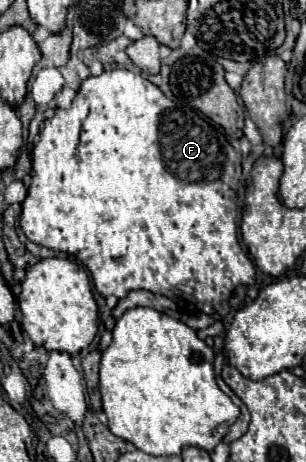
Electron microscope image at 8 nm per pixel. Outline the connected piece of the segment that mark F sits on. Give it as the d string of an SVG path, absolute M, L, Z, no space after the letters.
M124 68L116 70L106 70L100 76L90 76L82 82L78 96L66 110L54 112L52 118L44 122L44 128L40 130L40 142L32 150L32 184L28 188L28 196L22 202L22 214L20 214L20 226L30 242L36 242L40 246L46 246L50 250L66 252L80 260L92 274L94 288L106 298L106 296L116 296L124 298L132 290L148 290L154 294L162 294L184 308L193 308L193 314L201 312L203 314L214 314L214 310L226 302L232 294L232 290L238 284L254 284L256 280L256 270L242 246L238 244L238 234L236 234L236 188L238 188L238 178L236 178L236 168L234 162L238 160L238 152L224 142L220 148L220 132L202 118L200 112L194 108L186 106L186 112L176 106L170 98L162 94L158 86L154 86L150 80L142 78L140 74L134 74Z

